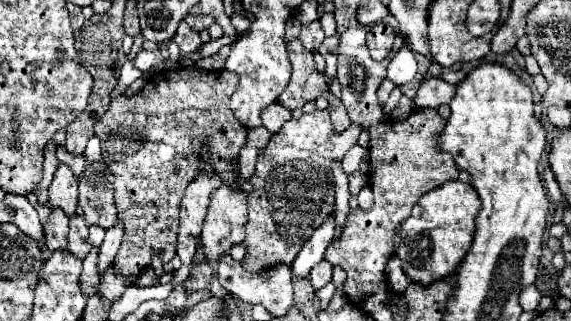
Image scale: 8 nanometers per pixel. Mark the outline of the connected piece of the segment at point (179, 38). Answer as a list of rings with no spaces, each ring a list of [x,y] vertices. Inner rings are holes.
[[[180,22],[178,32],[176,32],[176,36],[174,36],[174,42],[176,42],[176,44],[180,46],[180,50],[186,52],[186,54],[192,54],[192,52],[196,52],[196,50],[202,46],[200,36],[198,36],[196,32],[192,32],[192,28],[190,28],[186,22]]]

